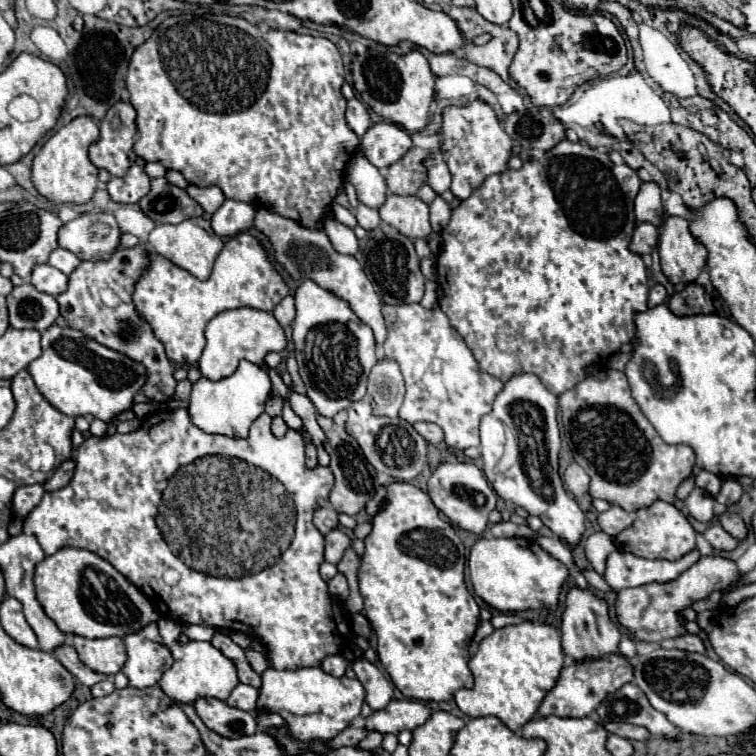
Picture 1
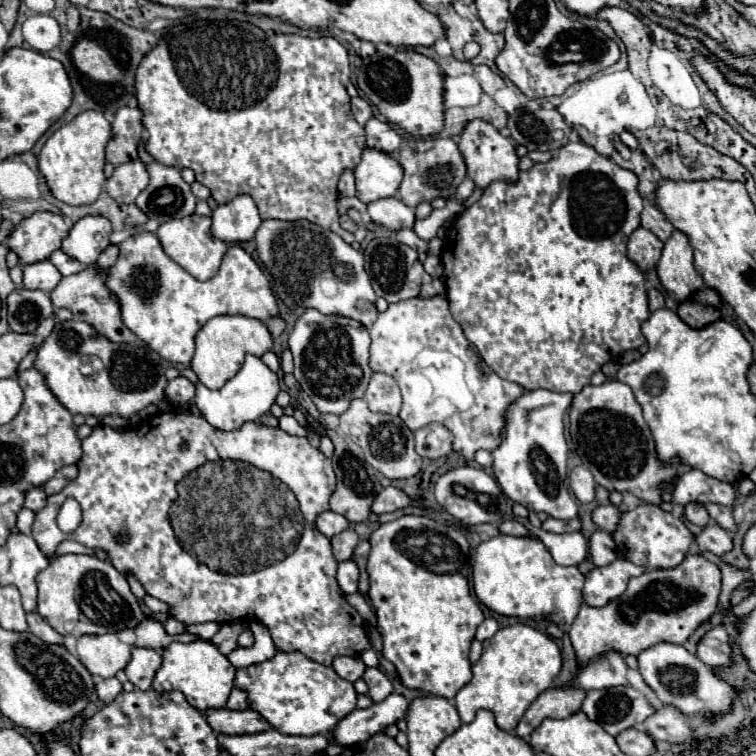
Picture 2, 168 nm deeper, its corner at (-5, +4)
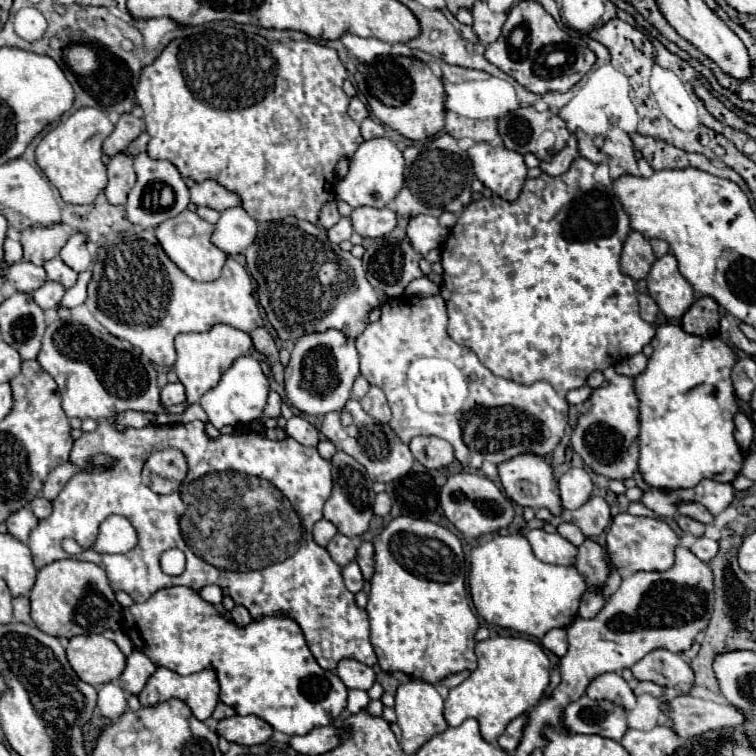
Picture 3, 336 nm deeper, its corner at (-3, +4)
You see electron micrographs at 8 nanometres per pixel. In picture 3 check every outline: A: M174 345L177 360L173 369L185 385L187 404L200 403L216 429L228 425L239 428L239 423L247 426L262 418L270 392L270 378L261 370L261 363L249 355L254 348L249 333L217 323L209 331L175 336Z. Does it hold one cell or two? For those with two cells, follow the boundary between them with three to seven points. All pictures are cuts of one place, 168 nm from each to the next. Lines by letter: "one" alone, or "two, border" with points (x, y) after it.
A: two, border (248, 354), (242, 354), (220, 376), (218, 382), (200, 397), (200, 402)

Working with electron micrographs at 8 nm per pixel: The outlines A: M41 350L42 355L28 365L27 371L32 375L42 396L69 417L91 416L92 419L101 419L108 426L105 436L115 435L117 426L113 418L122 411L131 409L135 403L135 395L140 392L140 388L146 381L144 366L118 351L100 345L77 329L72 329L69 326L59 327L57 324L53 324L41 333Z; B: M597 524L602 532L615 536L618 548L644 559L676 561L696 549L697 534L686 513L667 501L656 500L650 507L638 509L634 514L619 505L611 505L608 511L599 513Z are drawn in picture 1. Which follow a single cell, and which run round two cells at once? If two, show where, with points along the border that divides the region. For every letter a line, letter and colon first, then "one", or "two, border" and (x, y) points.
A: one
B: two, border (634, 514), (633, 521), (614, 535)

